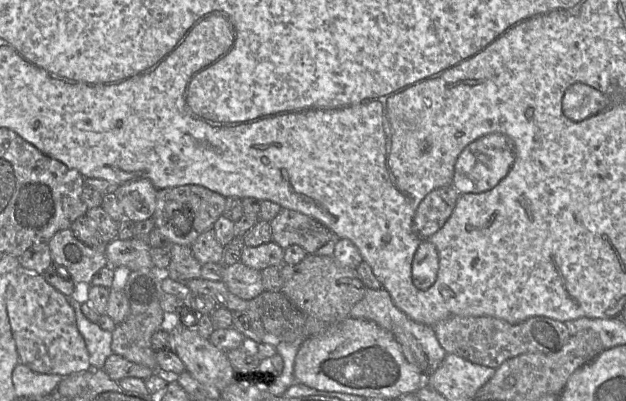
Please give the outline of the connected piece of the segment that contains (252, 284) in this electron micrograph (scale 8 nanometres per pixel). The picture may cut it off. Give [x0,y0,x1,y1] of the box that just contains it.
[222,261,265,300]

